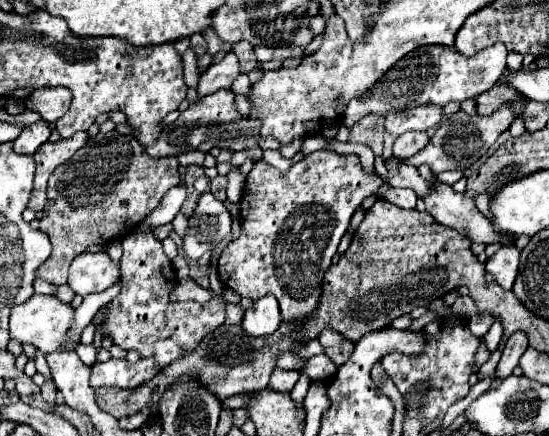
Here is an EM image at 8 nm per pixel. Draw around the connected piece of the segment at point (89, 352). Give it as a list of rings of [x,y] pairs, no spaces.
[[[92,344],[92,346],[78,346],[78,348],[76,348],[76,354],[80,356],[80,360],[82,360],[86,366],[92,366],[92,364],[96,362],[94,344]]]

